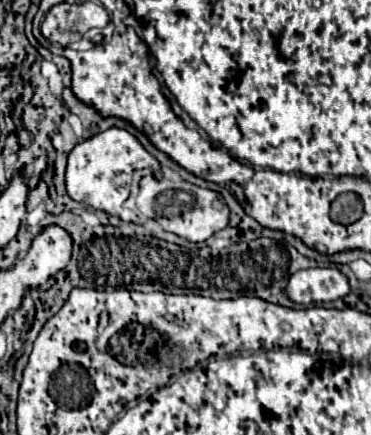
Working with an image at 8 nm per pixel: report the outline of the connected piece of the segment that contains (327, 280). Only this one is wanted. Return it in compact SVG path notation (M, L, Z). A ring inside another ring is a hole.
M309 268L295 272L285 288L285 294L295 304L333 302L349 292L347 278L337 268Z

